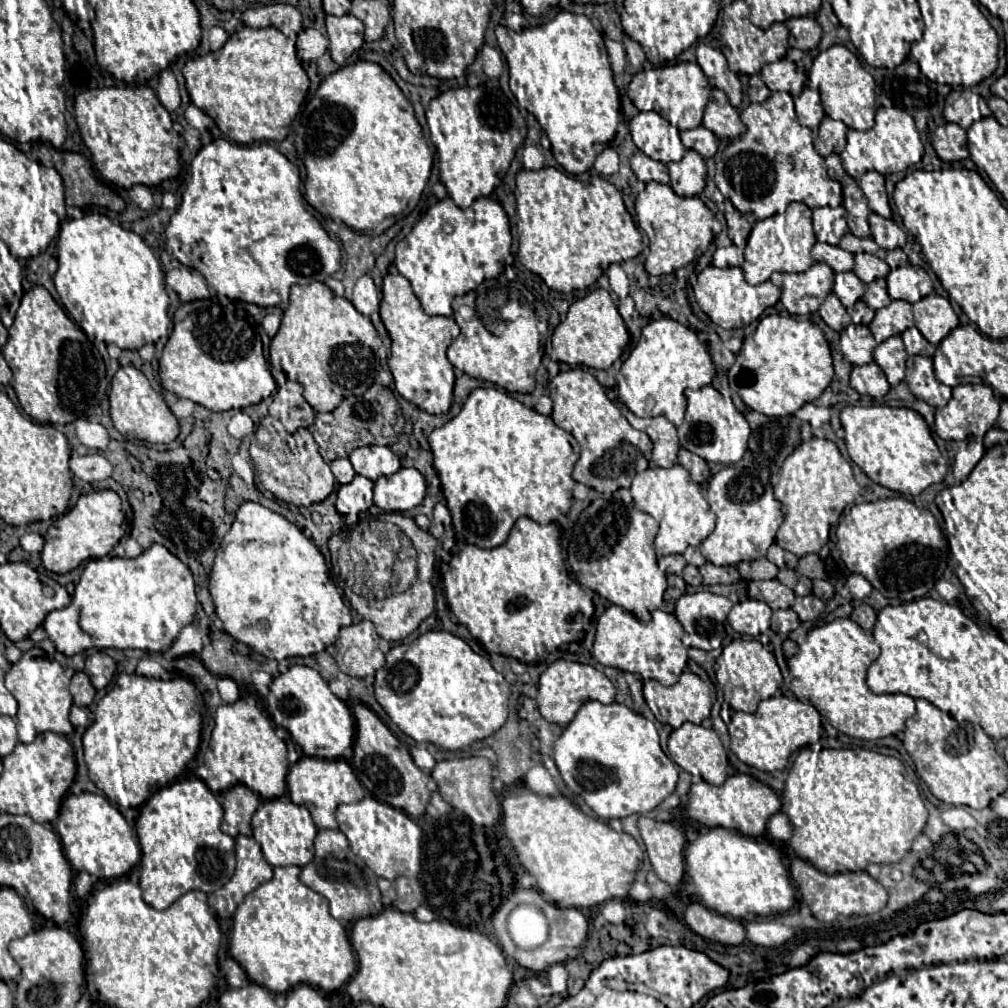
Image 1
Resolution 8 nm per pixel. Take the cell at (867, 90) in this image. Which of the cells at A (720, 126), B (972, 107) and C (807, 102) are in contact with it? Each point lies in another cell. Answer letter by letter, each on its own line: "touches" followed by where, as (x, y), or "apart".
A: apart
B: apart
C: touches (819, 97)

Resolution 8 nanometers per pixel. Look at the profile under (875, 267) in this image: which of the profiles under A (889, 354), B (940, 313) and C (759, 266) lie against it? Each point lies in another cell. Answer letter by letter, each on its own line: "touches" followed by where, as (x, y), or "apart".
A: apart
B: apart
C: apart

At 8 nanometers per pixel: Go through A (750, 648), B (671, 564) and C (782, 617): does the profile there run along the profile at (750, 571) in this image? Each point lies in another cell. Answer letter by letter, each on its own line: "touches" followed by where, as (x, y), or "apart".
A: apart
B: apart
C: apart

